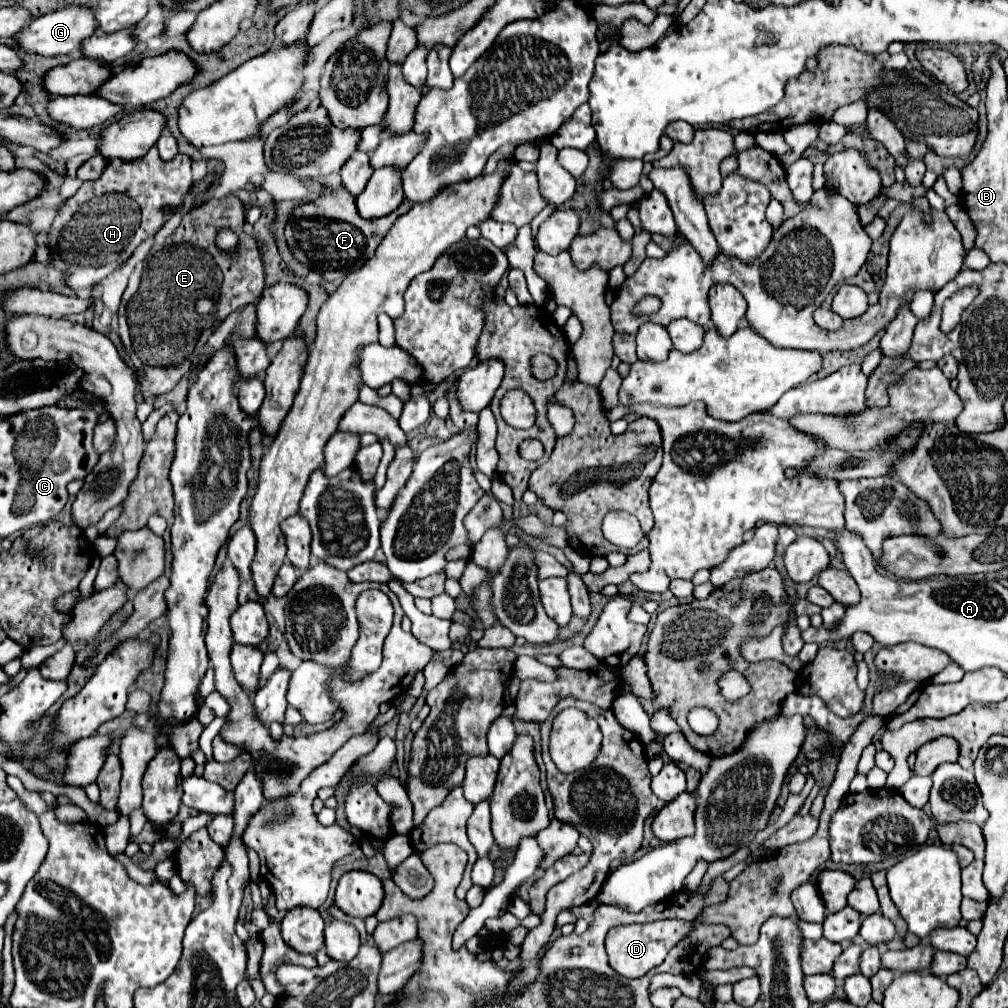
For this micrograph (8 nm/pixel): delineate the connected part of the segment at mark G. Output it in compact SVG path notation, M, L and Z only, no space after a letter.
M71 4L65 8L59 8L55 12L49 12L41 18L35 18L29 28L25 28L17 42L21 44L21 48L25 48L27 52L35 52L35 54L43 54L43 56L59 56L59 54L71 54L75 50L81 48L83 40L89 38L91 34L95 34L95 30L99 28L97 18L93 14L93 10L89 6L81 6L81 4Z

